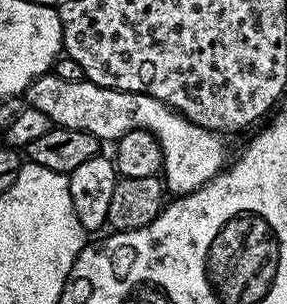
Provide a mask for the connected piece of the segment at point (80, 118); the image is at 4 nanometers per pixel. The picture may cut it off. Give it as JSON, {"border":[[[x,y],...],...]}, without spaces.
{"border":[[[56,73],[39,75],[27,92],[28,106],[47,113],[47,117],[58,127],[85,130],[100,141],[122,139],[129,131],[142,127],[150,131],[161,145],[163,182],[174,196],[189,195],[198,191],[221,174],[226,166],[225,143],[220,134],[195,125],[186,115],[181,115],[150,95],[134,91],[116,91],[100,87],[85,79],[63,81]]]}

